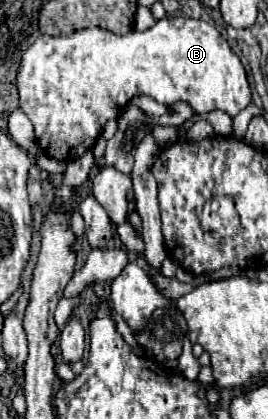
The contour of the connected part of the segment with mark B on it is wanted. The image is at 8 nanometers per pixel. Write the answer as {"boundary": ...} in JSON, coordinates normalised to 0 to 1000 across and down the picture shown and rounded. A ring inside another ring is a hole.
{"boundary":[[[619,38],[537,76],[485,72],[463,86],[381,67],[321,67],[276,76],[269,86],[216,91],[149,86],[82,134],[67,167],[67,215],[75,263],[127,296],[149,353],[164,358],[164,368],[209,382],[291,377],[321,358],[336,358],[358,329],[381,320],[396,286],[440,282],[478,239],[507,224],[545,224],[619,253],[687,239],[739,272],[836,263],[858,277],[881,277],[940,243],[940,215],[918,186],[918,167],[851,100],[806,72],[806,62],[694,38]]]}

